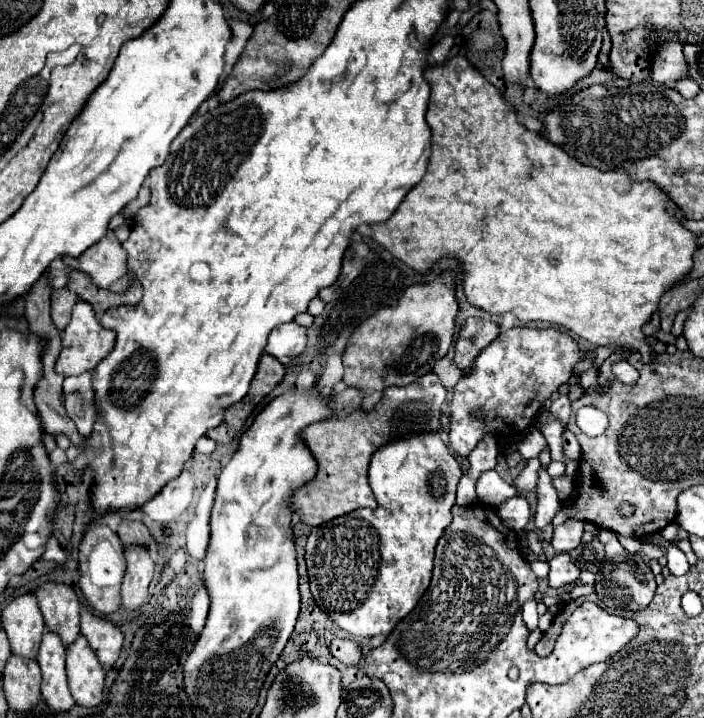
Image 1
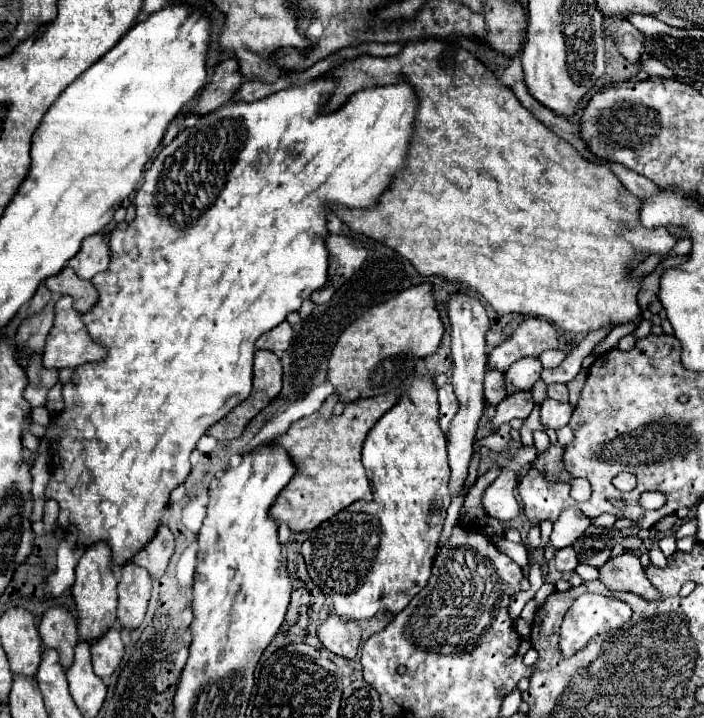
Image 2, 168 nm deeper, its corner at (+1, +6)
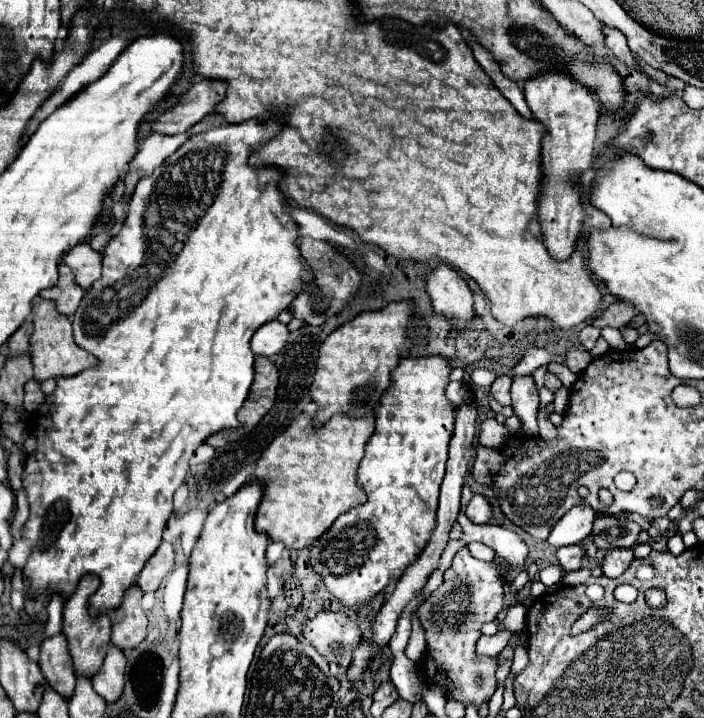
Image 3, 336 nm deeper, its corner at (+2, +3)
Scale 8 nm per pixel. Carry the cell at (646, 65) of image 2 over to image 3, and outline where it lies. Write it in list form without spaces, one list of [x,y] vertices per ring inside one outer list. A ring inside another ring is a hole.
[[[605,26],[605,44],[607,44],[607,46],[613,50],[613,54],[615,54],[619,60],[623,60],[629,68],[635,68],[635,70],[639,68],[639,62],[637,62],[637,58],[633,56],[633,52],[629,50],[627,40],[625,40],[625,36],[623,36],[621,32]]]

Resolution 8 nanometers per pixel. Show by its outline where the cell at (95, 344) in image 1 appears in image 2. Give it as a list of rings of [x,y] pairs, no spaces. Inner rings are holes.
[[[68,295],[60,297],[54,305],[54,325],[46,339],[42,365],[48,369],[64,369],[64,367],[76,369],[78,365],[84,365],[90,361],[102,361],[104,357],[106,357],[106,349],[90,339],[88,331],[84,329],[82,319],[80,319],[80,313],[76,313],[72,307],[72,299]]]

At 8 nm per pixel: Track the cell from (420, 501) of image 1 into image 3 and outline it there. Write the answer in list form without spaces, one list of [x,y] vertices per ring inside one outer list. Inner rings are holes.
[[[441,356],[403,358],[401,364],[393,370],[391,386],[385,396],[381,396],[379,408],[375,412],[375,432],[369,438],[365,456],[359,464],[359,484],[367,492],[367,502],[341,514],[339,520],[335,520],[333,526],[321,538],[317,538],[315,546],[309,552],[311,566],[325,582],[325,588],[339,604],[347,608],[367,604],[371,598],[383,592],[389,582],[399,580],[407,566],[411,566],[425,550],[429,536],[437,526],[437,496],[441,480],[445,476],[447,444],[453,434],[455,406],[445,398],[449,370],[449,362]]]

